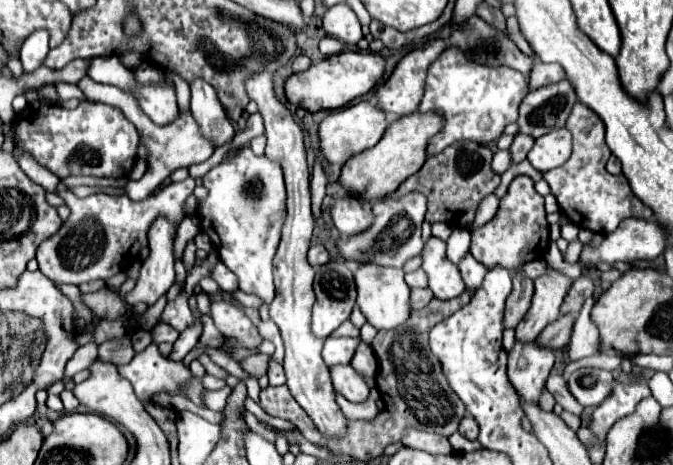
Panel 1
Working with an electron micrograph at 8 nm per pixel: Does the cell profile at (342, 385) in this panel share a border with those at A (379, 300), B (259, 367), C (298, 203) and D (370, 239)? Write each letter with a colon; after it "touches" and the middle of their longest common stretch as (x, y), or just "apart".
A: apart
B: apart
C: touches (330, 377)
D: apart

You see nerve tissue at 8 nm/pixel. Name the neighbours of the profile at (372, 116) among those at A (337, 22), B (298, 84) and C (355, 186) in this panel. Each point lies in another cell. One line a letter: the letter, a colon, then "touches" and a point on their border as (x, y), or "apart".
A: apart
B: touches (336, 109)
C: touches (370, 147)

